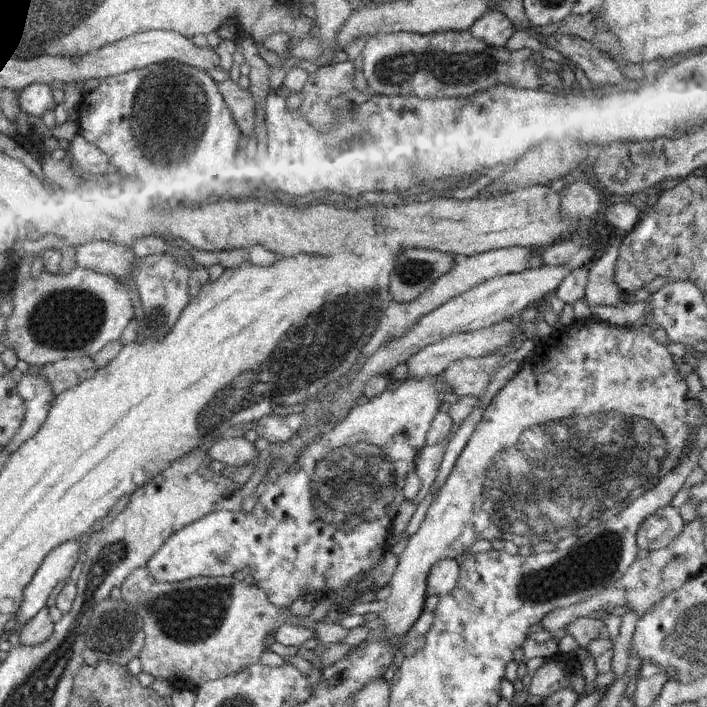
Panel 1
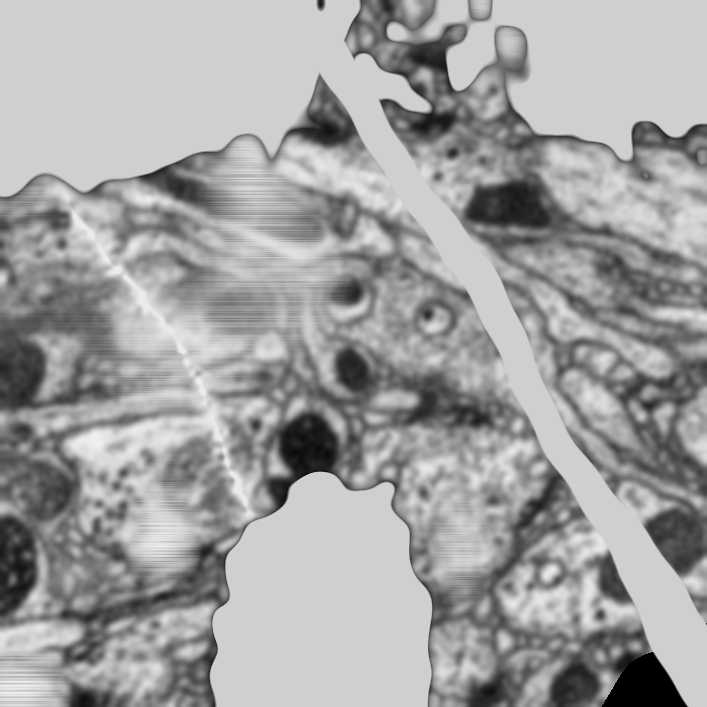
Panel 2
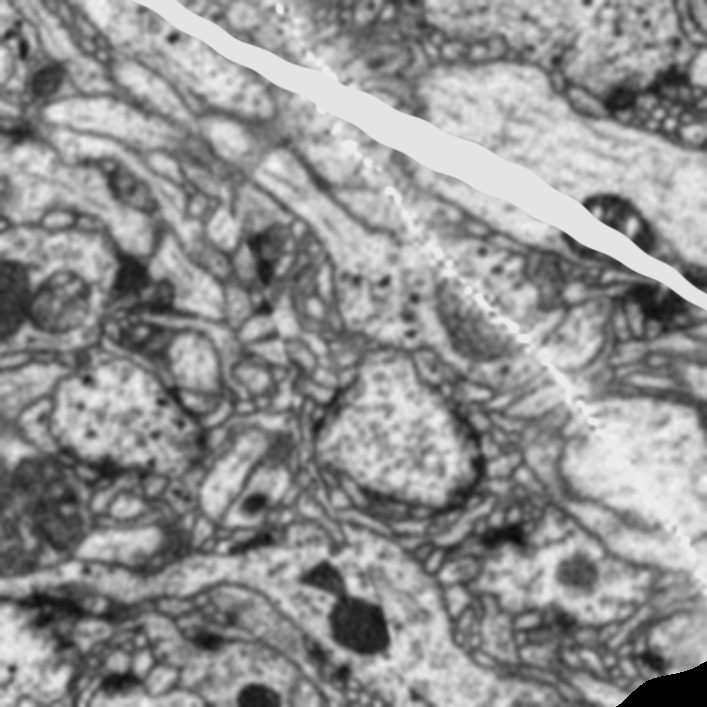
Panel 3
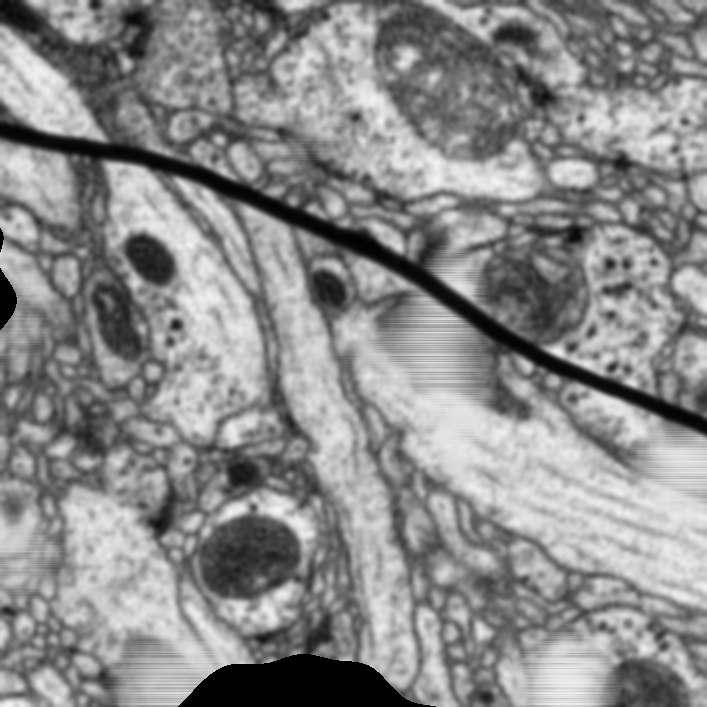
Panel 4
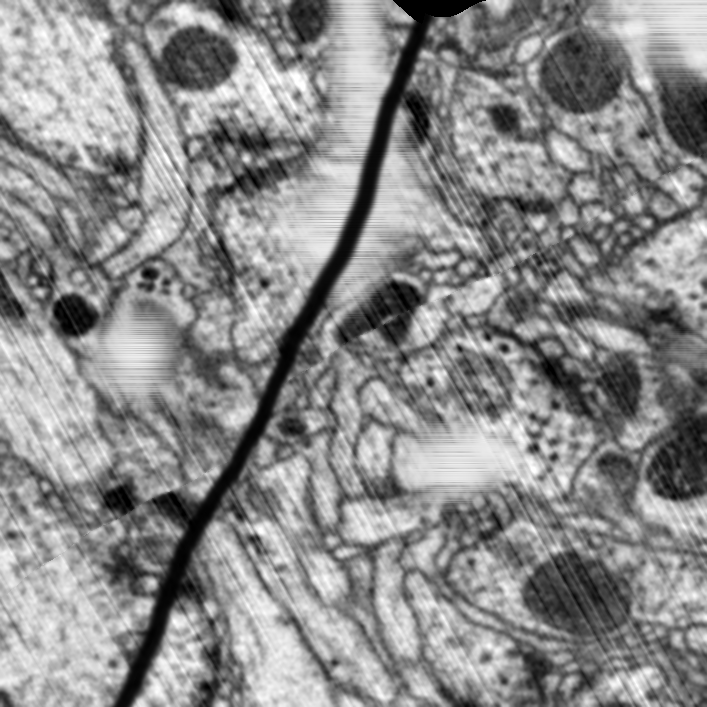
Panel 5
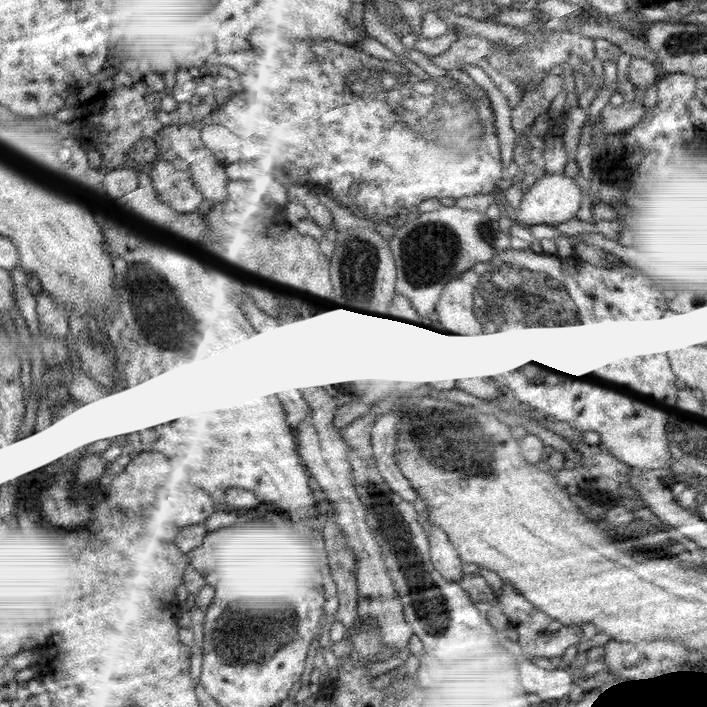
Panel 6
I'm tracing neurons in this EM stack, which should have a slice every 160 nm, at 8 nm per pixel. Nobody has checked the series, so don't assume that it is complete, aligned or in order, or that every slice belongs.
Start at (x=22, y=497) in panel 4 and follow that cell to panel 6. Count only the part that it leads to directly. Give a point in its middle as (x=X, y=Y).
(x=4, y=638)

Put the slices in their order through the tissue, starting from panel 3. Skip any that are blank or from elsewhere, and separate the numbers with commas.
3, 5, 2, 6, 4, 1

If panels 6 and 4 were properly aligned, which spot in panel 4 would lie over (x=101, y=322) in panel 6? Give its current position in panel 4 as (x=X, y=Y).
(x=114, y=284)

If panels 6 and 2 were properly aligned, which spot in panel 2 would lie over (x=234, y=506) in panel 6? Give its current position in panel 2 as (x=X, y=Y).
(x=390, y=111)

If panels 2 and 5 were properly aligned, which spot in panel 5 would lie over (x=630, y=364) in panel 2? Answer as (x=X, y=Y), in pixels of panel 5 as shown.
(x=110, y=225)

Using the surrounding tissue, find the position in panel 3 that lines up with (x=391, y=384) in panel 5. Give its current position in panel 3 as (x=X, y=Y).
(x=240, y=389)

